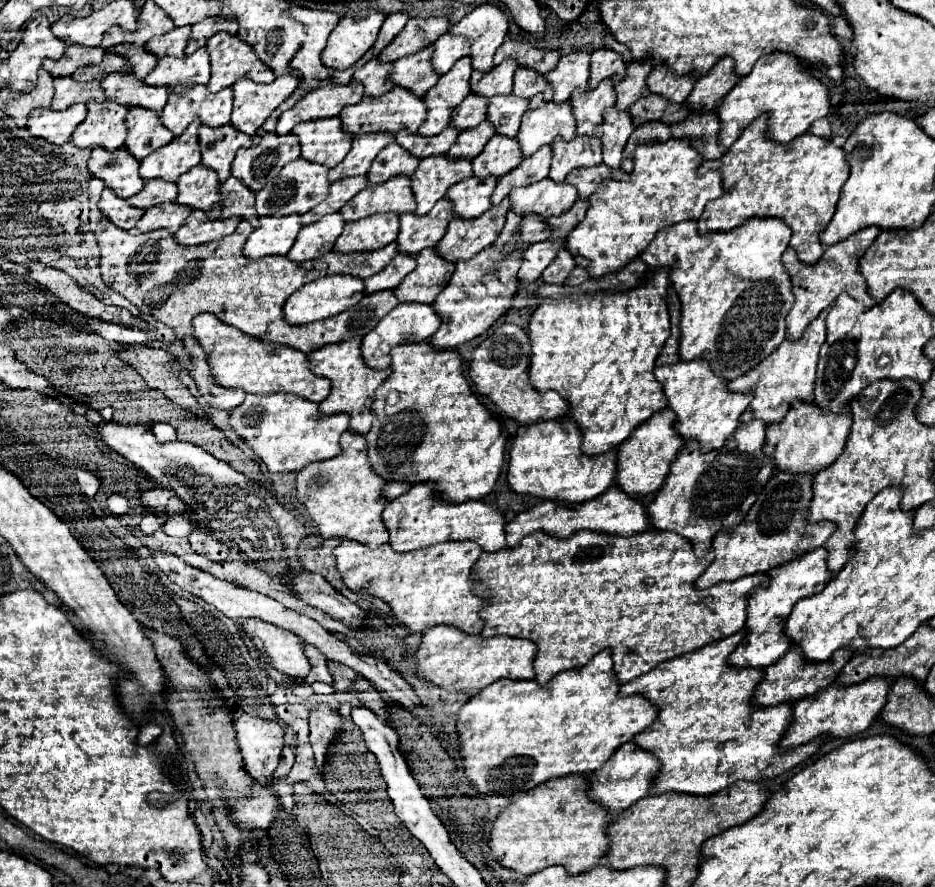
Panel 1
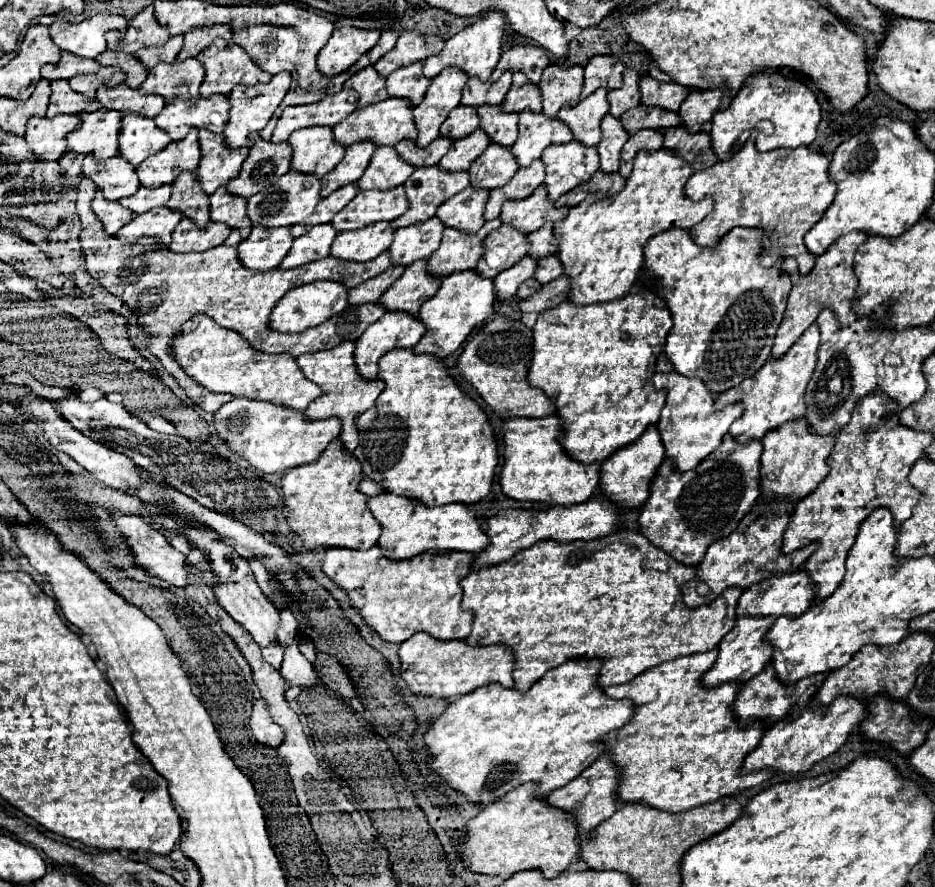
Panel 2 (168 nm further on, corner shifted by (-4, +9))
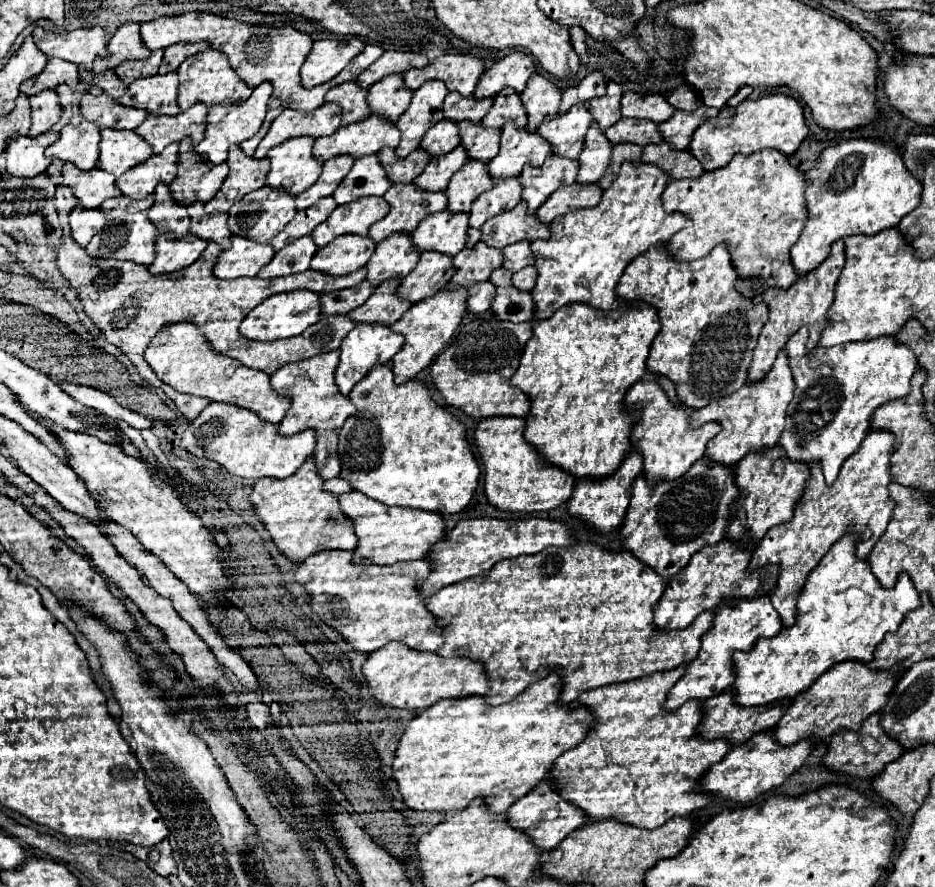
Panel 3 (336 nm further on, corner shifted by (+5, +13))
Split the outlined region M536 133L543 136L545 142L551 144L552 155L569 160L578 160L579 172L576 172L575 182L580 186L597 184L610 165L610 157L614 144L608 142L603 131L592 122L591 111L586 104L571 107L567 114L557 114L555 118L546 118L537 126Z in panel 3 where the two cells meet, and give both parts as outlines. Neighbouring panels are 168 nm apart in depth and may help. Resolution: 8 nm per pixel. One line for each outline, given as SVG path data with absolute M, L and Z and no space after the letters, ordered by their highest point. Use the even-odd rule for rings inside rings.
M577 104L567 114L546 118L537 126L536 133L551 144L552 155L578 160L580 151L583 150L585 134L591 124L591 111L586 104Z
M592 122L578 157L579 172L576 172L575 182L580 186L597 184L609 168L613 146L614 144L606 139L604 132Z

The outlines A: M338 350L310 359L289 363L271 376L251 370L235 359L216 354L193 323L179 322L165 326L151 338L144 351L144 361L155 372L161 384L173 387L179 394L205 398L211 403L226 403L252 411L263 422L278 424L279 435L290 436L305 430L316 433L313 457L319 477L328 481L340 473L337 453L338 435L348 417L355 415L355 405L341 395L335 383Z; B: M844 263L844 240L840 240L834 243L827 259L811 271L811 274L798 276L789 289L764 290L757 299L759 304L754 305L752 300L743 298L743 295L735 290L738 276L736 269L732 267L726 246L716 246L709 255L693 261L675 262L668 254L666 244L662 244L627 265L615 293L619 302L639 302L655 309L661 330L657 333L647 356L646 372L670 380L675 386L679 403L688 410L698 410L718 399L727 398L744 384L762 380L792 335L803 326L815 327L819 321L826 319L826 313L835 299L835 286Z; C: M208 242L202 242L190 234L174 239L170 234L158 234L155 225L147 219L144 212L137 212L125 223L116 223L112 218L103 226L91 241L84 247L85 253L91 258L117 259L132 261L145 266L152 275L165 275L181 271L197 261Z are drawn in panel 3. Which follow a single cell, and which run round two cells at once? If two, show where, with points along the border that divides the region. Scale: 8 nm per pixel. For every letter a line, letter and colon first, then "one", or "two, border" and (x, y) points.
A: two, border (270, 376), (270, 385), (290, 403), (278, 424)
B: two, border (759, 303), (762, 302), (766, 305), (768, 315), (756, 338), (748, 364), (746, 383)
C: two, border (158, 234), (154, 241), (154, 257), (148, 268)

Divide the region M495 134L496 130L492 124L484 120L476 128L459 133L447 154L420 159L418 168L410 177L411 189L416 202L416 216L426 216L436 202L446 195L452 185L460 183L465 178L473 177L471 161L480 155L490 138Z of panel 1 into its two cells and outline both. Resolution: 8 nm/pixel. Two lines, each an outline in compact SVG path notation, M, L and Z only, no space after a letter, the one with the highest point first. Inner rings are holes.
M484 120L476 128L459 133L456 141L454 141L454 144L445 155L452 160L472 161L476 159L476 156L480 155L490 138L495 134L496 130L492 127L492 124Z
M446 155L420 159L410 177L416 216L426 216L452 185L473 177L471 161L452 160Z

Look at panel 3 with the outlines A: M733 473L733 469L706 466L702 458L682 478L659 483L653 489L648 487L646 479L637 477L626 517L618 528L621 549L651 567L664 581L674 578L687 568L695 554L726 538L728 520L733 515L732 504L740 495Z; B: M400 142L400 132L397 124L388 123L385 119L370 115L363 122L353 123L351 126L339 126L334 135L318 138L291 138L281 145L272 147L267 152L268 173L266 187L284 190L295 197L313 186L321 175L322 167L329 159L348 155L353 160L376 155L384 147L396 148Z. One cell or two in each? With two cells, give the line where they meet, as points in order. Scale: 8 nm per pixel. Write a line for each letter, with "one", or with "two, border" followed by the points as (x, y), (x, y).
A: one
B: two, border (314, 140), (311, 153), (323, 164)

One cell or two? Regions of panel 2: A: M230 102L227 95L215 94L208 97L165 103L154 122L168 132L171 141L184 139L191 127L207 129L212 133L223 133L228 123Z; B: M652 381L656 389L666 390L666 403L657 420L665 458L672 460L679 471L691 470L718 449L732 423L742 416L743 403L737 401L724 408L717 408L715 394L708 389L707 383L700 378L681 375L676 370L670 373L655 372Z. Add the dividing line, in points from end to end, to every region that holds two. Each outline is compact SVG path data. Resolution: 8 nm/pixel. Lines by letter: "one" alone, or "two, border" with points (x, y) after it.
A: one
B: one

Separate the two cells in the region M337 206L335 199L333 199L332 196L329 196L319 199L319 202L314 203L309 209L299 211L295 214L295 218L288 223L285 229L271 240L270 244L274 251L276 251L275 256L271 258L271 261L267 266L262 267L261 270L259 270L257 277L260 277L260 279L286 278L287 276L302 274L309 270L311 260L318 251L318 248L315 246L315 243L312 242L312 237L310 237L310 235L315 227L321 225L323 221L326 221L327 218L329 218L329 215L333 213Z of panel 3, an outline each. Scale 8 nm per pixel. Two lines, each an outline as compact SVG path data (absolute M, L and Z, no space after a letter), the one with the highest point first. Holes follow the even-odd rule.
M329 196L319 199L319 202L314 203L309 209L299 211L285 229L271 240L270 244L274 251L280 251L280 249L283 249L289 243L306 237L306 235L310 236L315 227L326 221L337 206L335 199Z
M306 235L306 237L299 238L280 251L276 251L270 263L259 270L257 277L273 279L302 274L309 270L311 260L317 251L318 248L312 242L312 237Z

